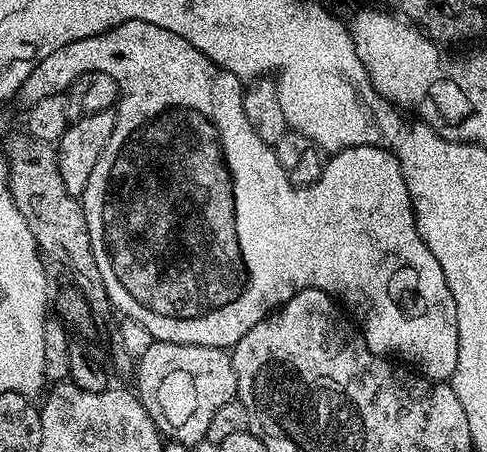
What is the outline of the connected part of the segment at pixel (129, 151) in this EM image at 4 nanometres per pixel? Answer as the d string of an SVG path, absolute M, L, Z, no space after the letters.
M153 24L148 28L140 28L140 116L129 121L125 116L116 115L114 134L110 134L110 142L106 142L106 150L102 150L102 158L98 158L94 165L90 182L86 182L82 197L86 226L90 230L90 246L94 246L94 262L98 262L102 282L111 285L108 296L113 302L119 301L120 292L128 296L129 302L136 304L136 308L132 304L126 305L123 315L142 322L142 326L150 330L153 341L197 344L228 350L240 341L246 330L254 330L258 322L262 322L281 304L294 298L294 294L307 288L317 288L339 301L359 321L360 334L371 352L407 362L418 370L419 375L430 380L451 381L458 366L458 310L438 258L434 258L430 246L426 246L426 242L420 237L420 231L416 229L416 215L399 158L385 148L344 148L325 163L324 173L320 175L318 182L294 185L286 170L282 170L282 162L278 162L275 147L262 142L262 138L254 134L254 126L246 122L244 89L245 85L237 76L206 58L206 54L186 42L186 38L170 34L170 30Z

